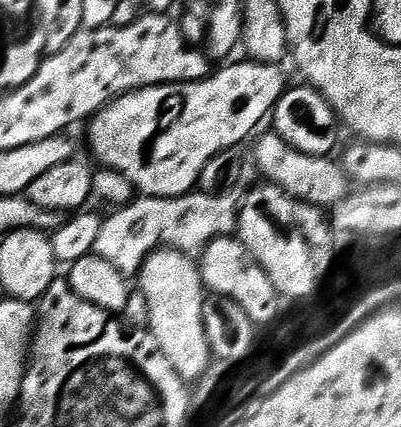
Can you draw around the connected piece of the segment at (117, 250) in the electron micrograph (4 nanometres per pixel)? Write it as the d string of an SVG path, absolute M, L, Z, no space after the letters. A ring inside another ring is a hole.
M193 191L181 197L137 196L128 205L121 205L101 225L92 253L106 259L129 279L139 274L146 258L162 248L177 249L179 253L199 255L214 239L236 233L238 201L235 196L215 197Z

